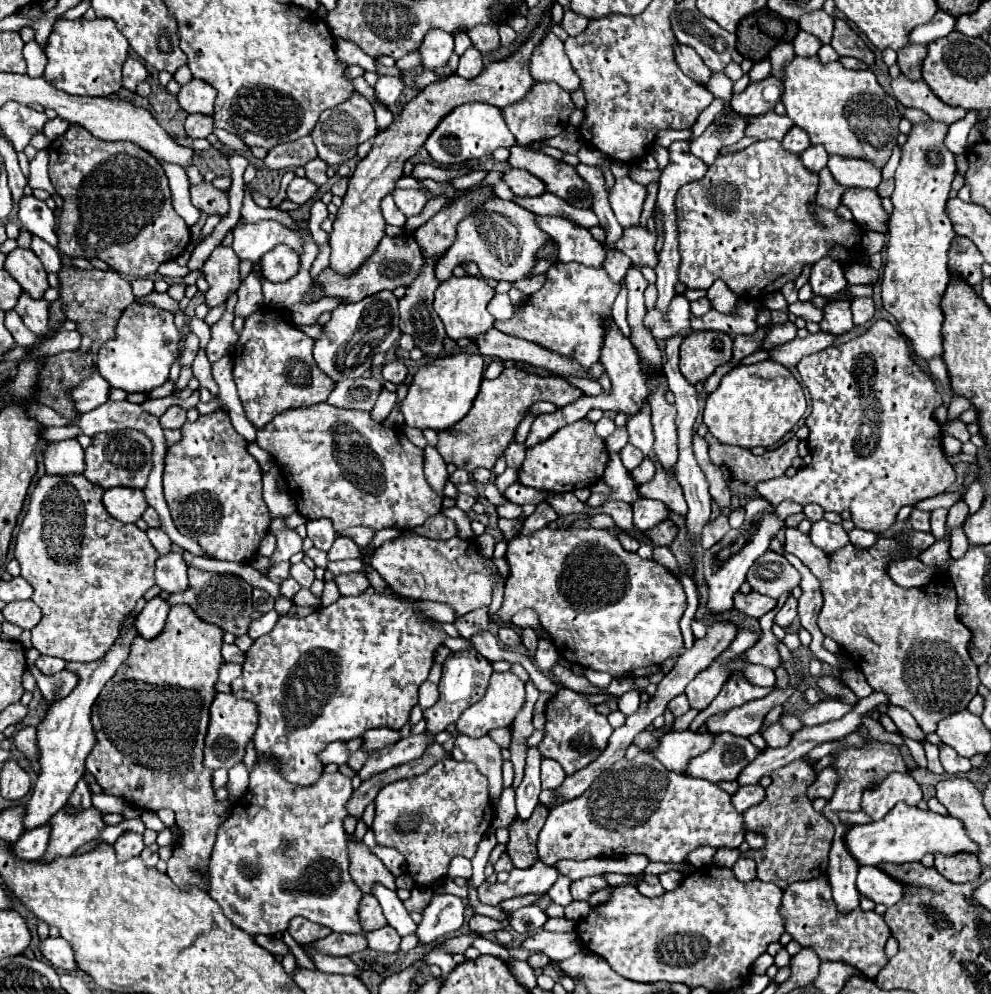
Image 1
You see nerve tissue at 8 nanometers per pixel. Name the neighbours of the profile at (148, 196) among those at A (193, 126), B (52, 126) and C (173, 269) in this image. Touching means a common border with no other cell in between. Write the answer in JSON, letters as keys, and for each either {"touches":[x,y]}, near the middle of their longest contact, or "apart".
{"A":"apart","B":{"touches":[61,134]},"C":{"touches":[165,262]}}

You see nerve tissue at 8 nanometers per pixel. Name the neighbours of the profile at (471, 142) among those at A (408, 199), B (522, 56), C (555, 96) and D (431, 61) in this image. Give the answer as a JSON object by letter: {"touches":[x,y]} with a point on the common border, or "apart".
{"A":"apart","B":{"touches":[454,109]},"C":{"touches":[507,126]},"D":"apart"}

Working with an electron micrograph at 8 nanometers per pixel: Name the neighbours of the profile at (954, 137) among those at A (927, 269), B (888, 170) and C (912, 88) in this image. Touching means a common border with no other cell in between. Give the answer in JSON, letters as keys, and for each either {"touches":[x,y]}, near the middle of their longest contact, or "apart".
{"A":{"touches":[944,143]},"B":"apart","C":{"touches":[959,119]}}

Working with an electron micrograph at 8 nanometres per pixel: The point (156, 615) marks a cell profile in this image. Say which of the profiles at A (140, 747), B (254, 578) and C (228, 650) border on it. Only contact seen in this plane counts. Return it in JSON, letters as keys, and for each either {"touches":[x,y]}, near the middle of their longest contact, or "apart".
{"A":{"touches":[159,632]},"B":"apart","C":"apart"}

